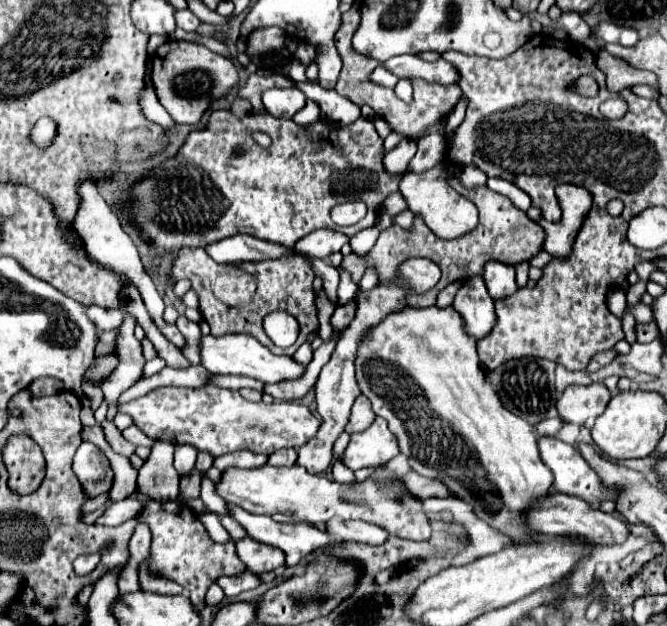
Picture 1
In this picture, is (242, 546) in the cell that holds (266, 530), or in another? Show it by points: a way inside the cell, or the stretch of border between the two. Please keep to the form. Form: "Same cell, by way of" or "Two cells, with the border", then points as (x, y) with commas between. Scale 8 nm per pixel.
Two cells, with the border (247, 536), (252, 537), (255, 541), (258, 541), (259, 543), (264, 543), (265, 545), (271, 547), (278, 547), (285, 554), (285, 565)

